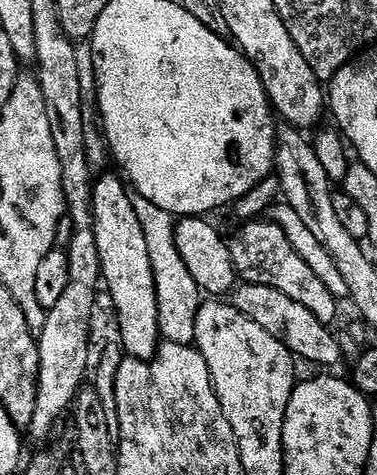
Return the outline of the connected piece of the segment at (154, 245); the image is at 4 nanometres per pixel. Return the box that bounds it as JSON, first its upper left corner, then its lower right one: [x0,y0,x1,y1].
[135,199,201,345]

